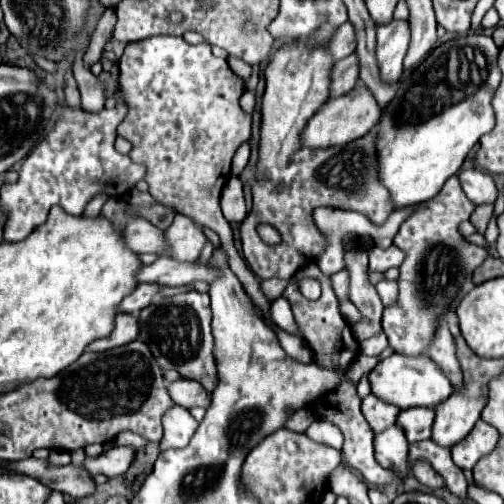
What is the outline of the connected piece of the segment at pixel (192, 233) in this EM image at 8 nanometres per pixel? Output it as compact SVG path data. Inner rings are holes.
M177 213L173 225L165 231L165 257L175 261L193 263L197 261L207 237L203 231L185 215Z

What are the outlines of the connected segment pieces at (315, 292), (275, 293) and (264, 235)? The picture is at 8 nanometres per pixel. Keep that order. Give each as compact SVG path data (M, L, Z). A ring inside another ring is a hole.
M313 279L299 281L299 291L301 291L307 299L319 299L319 295L321 295L321 287L319 287L319 283L313 281Z
M265 279L265 281L261 281L261 291L267 297L267 301L275 301L281 297L287 283L289 281L281 281L281 279Z
M265 223L257 225L257 233L259 233L259 237L261 237L267 245L279 245L279 243L281 243L279 231L277 231L275 227L271 227L271 225L265 225Z

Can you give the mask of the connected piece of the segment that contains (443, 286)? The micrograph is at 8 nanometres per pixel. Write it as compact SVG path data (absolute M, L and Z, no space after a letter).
M457 175L449 177L447 183L443 185L443 189L439 191L437 197L433 197L431 201L421 203L399 227L397 235L393 237L393 245L397 245L401 251L405 251L405 261L399 267L401 275L397 279L399 285L399 297L393 305L385 307L383 311L383 329L385 335L389 339L389 345L393 347L395 353L403 353L403 355L419 355L423 351L427 351L435 339L435 333L439 329L439 321L443 319L443 315L449 311L449 303L455 301L455 297L459 295L463 283L473 275L473 271L487 259L487 251L475 243L469 243L461 233L459 233L459 225L463 219L469 219L471 213L475 211L475 203L471 203L461 185Z

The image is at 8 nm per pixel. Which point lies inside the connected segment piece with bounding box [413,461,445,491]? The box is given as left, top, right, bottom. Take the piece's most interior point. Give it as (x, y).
(423, 473)

